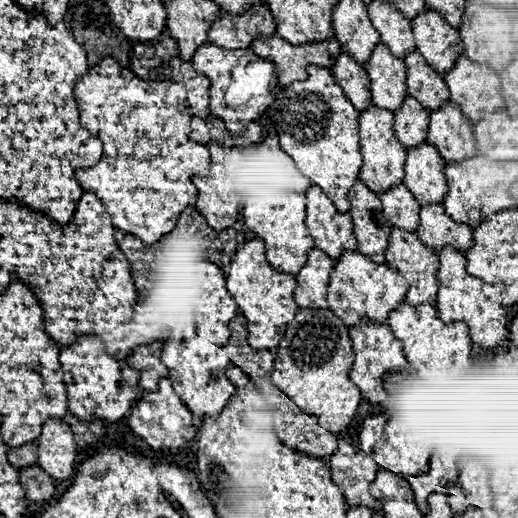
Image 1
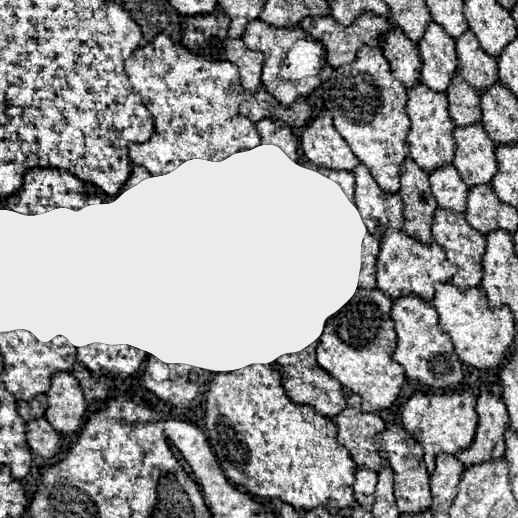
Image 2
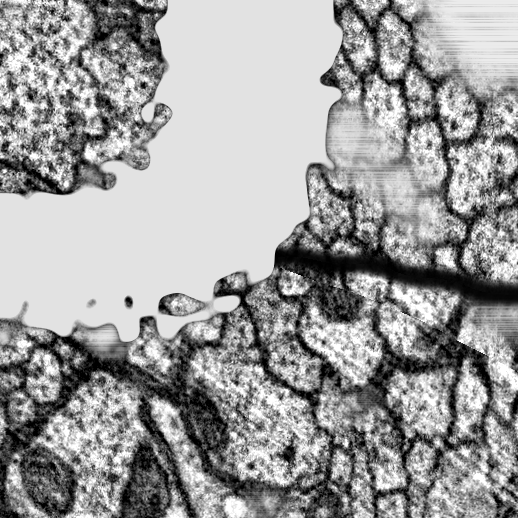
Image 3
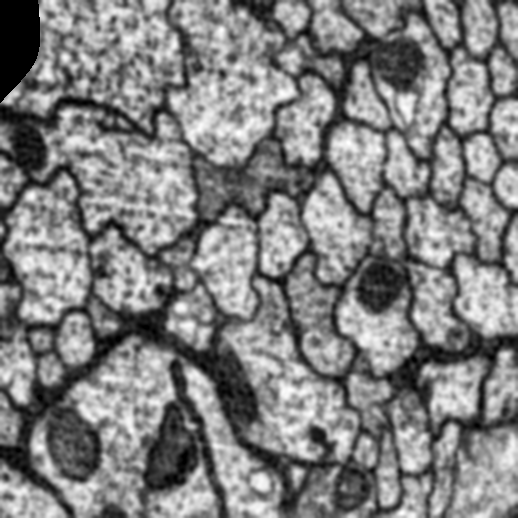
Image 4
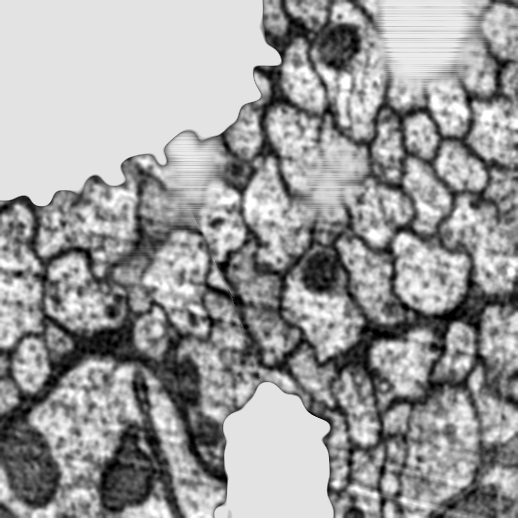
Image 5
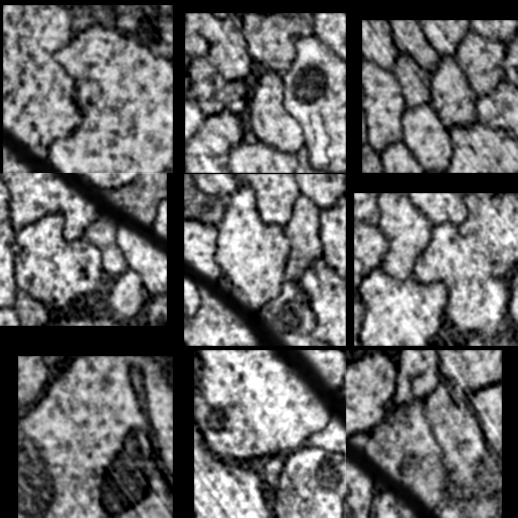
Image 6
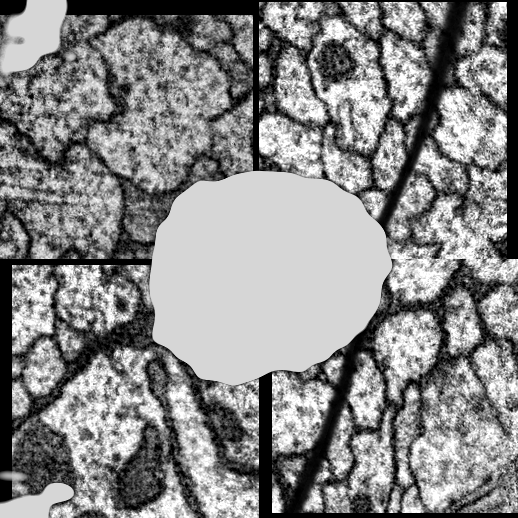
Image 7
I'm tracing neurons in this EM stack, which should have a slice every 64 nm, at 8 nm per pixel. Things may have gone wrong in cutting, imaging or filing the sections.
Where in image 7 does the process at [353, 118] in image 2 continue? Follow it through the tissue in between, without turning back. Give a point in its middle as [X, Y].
[347, 76]

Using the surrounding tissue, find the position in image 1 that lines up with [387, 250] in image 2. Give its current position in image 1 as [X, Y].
[339, 263]

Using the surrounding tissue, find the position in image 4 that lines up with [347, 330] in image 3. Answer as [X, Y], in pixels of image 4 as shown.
[381, 326]

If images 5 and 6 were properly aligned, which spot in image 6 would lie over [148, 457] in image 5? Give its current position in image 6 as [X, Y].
[148, 463]

